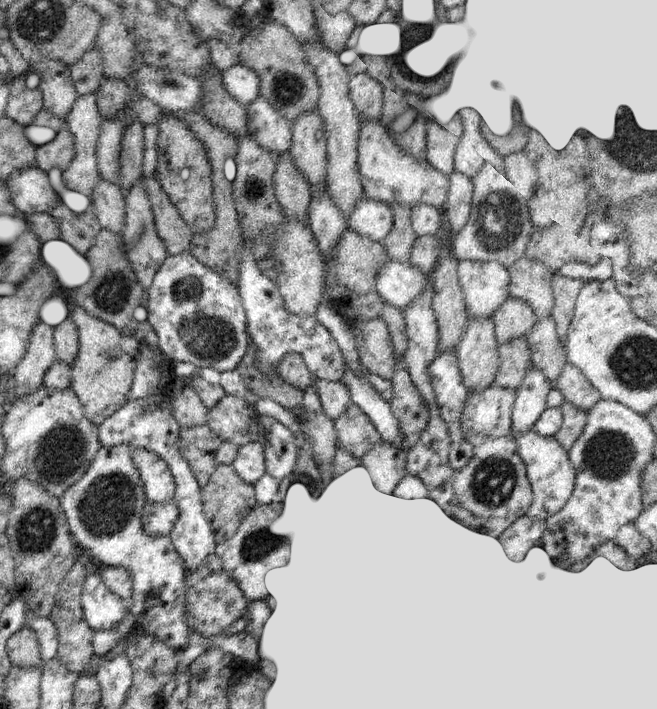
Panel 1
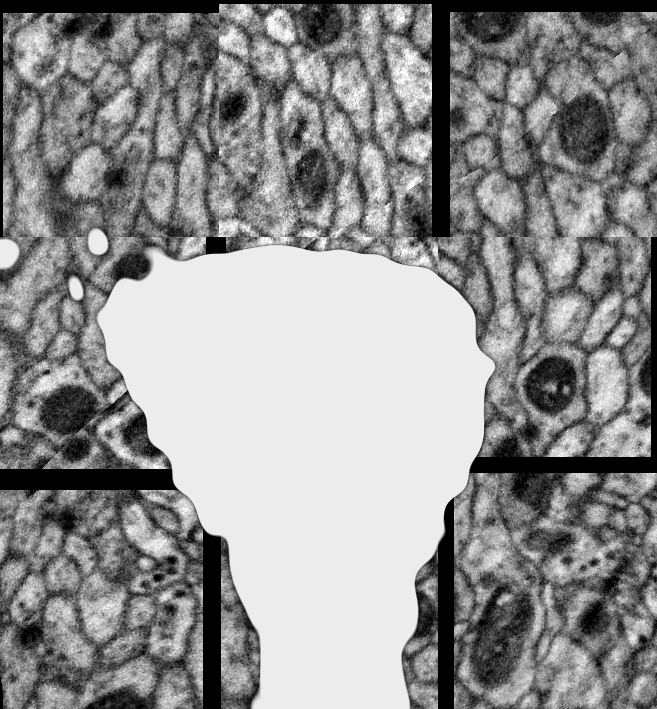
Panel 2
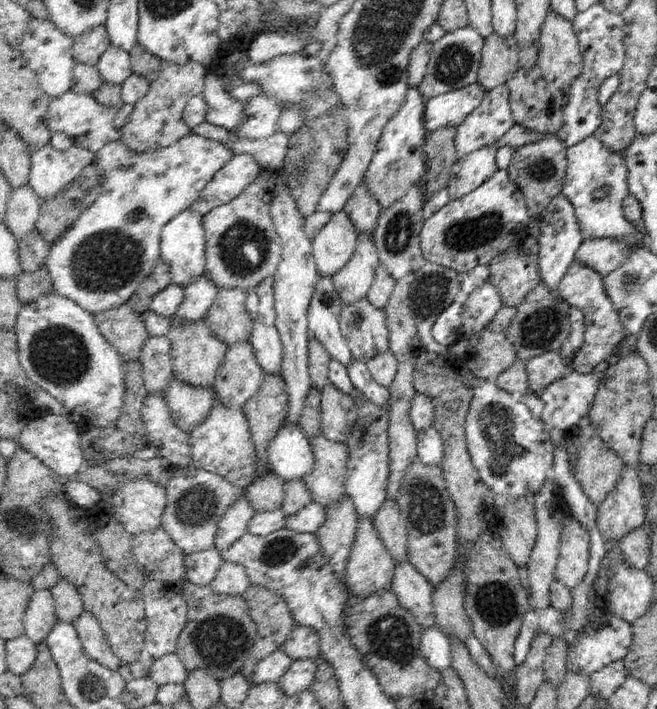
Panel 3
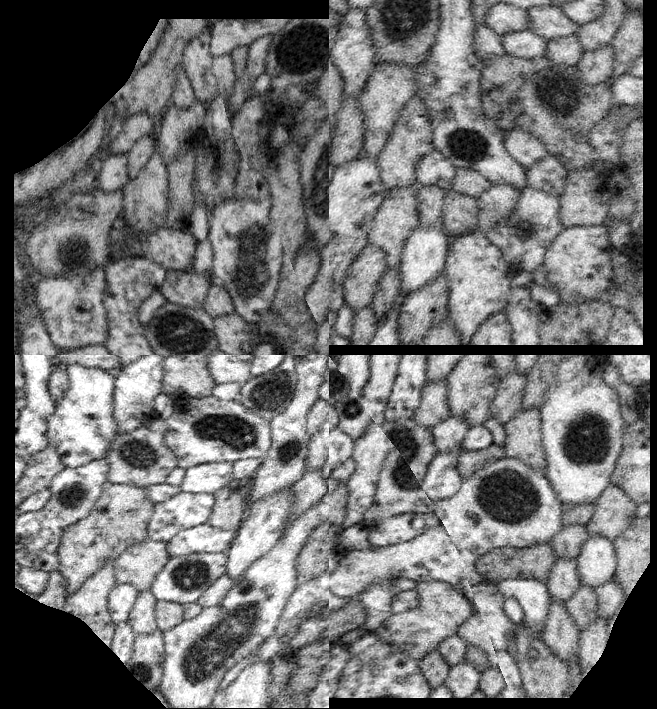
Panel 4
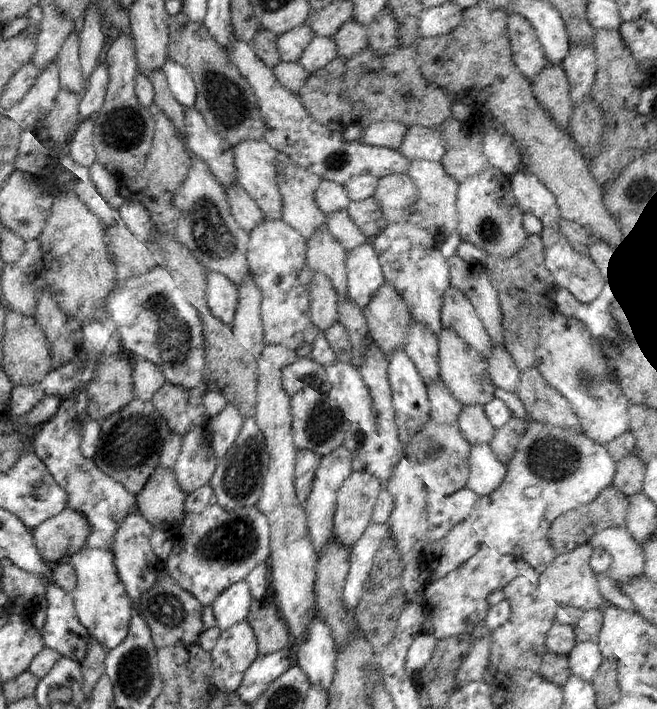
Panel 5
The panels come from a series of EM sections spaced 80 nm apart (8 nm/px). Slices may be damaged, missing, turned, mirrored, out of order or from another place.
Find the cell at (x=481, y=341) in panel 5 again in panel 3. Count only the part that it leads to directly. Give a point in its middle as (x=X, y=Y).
(x=189, y=404)

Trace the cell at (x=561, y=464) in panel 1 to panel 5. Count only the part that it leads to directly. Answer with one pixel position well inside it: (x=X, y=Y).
(x=487, y=471)

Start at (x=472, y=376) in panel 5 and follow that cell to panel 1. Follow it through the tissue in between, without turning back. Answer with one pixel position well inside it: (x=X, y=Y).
(x=514, y=364)

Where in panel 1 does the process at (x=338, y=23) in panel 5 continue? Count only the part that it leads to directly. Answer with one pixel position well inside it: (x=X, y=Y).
(x=366, y=8)

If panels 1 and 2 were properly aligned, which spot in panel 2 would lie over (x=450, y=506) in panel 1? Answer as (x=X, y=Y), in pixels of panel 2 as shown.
(x=504, y=400)

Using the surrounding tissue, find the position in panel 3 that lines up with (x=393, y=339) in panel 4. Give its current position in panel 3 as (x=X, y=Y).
(x=286, y=359)

